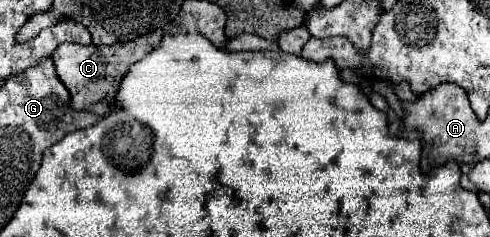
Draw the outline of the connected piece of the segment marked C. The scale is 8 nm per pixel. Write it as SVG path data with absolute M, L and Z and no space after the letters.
M160 29L146 33L138 37L136 41L126 43L114 43L114 45L76 45L76 43L62 43L52 59L56 65L56 73L60 81L66 85L72 97L72 107L76 111L90 111L98 117L106 115L108 103L112 103L114 93L120 85L120 79L126 75L126 71L140 61L144 55L148 55L158 43L160 43Z

